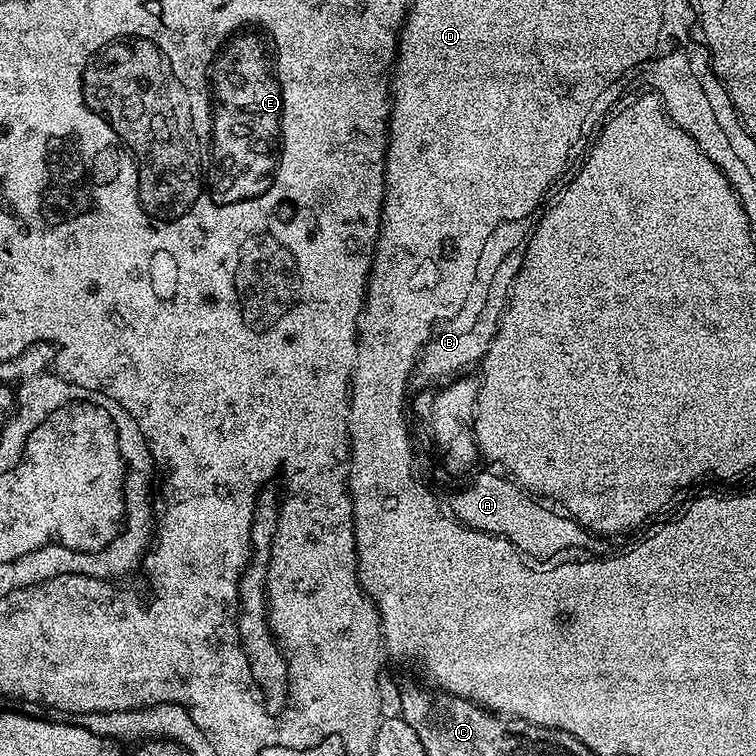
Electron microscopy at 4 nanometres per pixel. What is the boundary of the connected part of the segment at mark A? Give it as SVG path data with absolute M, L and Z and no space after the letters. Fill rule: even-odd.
M492 472L476 474L472 481L460 489L459 495L451 498L448 505L451 515L461 519L466 518L468 522L488 530L506 532L522 548L526 548L530 554L536 554L536 556L548 556L560 550L562 546L576 544L576 522L571 516L561 514L549 507L547 503L533 498L507 475Z

